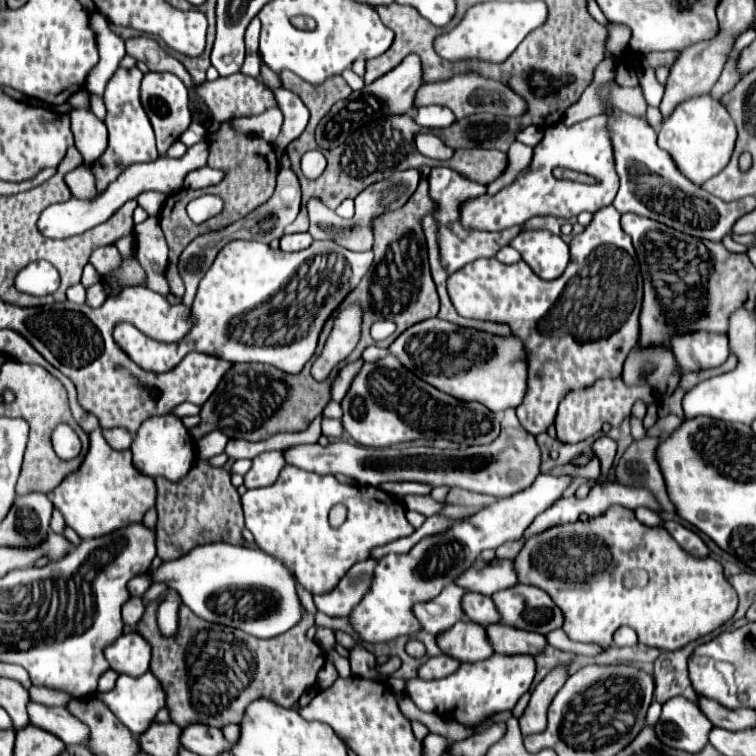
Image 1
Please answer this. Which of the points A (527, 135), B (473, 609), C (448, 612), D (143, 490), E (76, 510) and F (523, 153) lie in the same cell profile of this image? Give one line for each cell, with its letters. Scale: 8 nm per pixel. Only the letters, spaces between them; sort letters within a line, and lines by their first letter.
A
B
C
D E
F

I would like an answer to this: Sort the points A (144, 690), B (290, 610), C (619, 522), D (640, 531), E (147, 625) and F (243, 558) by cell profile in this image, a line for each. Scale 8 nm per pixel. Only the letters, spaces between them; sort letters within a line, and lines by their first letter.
A
B F
C D
E

